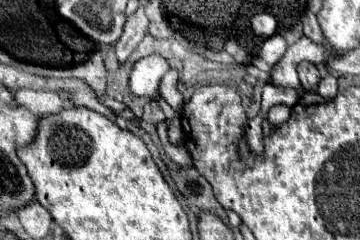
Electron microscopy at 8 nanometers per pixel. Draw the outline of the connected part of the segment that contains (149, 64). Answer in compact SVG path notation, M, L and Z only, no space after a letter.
M150 55L142 61L138 61L130 73L130 89L134 95L148 95L158 97L162 109L166 107L166 101L158 95L158 83L162 75L168 71L168 63L160 55Z

